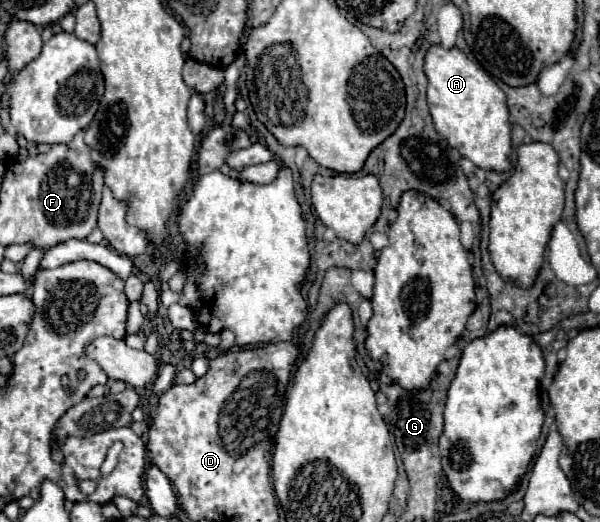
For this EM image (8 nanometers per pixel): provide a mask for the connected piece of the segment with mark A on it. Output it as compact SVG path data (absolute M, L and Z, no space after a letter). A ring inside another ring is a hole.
M432 46L426 54L424 70L428 76L428 104L436 130L446 138L446 142L456 148L464 158L472 160L478 168L508 172L512 162L512 124L506 106L506 94L494 78L480 64L458 48L446 50L442 46Z

